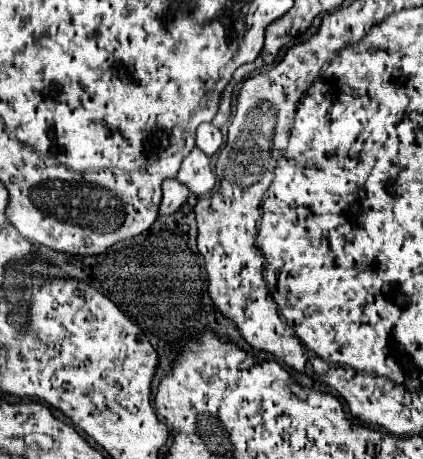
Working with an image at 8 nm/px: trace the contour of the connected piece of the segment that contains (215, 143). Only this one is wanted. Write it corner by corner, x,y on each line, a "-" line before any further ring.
200,124
198,126
198,132
196,132
196,146
212,156
220,146
222,146
222,134
220,134
220,128
216,128
214,124

